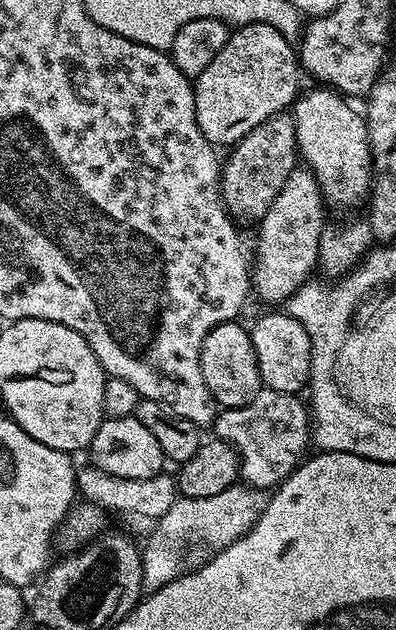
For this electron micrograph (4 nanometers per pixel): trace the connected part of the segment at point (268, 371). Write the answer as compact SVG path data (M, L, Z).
M270 310L267 316L262 316L253 325L249 325L248 331L252 338L252 346L256 350L256 362L260 366L260 378L265 387L277 392L301 393L309 385L310 367L312 366L312 342L308 330L296 318L292 318L285 310Z

